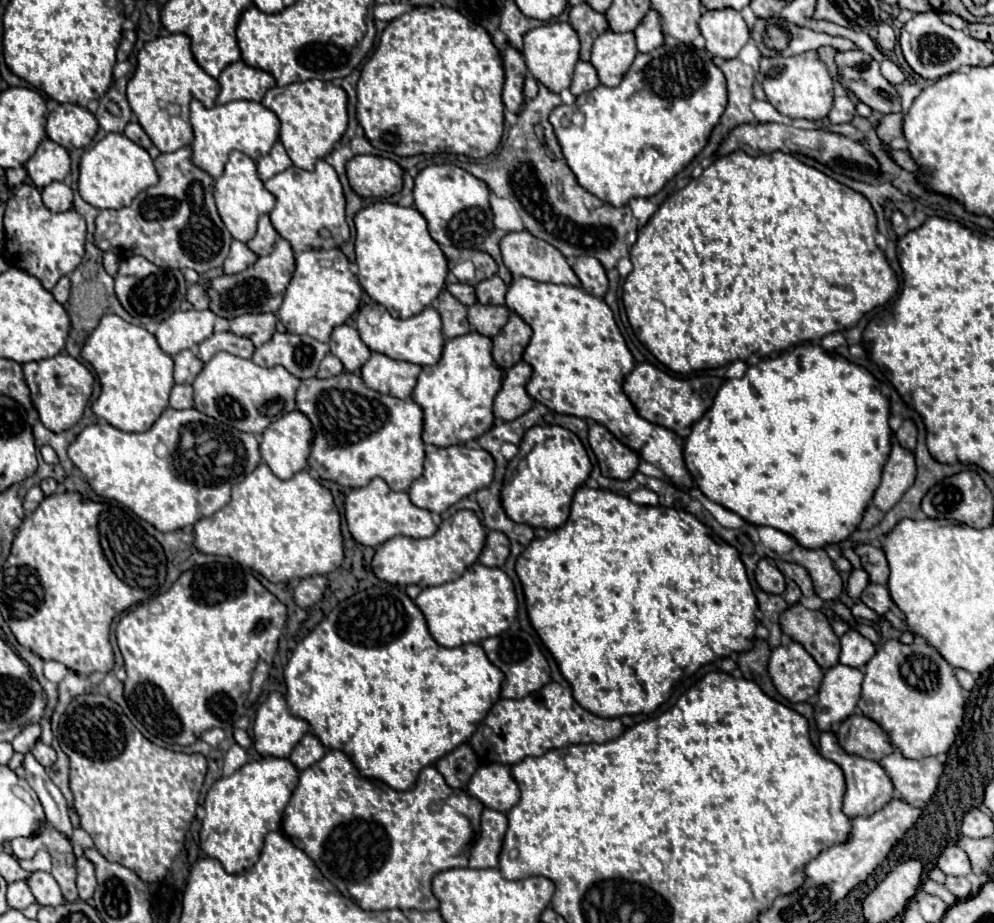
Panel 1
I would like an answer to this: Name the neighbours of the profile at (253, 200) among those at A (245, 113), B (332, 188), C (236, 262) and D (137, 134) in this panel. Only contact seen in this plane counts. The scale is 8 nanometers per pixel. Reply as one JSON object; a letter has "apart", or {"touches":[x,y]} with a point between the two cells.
{"A":{"touches":[228,159]},"B":{"touches":[273,195]},"C":{"touches":[239,240]},"D":"apart"}

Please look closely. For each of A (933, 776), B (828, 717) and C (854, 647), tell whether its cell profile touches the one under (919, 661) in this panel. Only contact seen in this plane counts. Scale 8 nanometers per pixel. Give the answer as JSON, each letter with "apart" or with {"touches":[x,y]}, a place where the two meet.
{"A":{"touches":[915,758]},"B":{"touches":[860,688]},"C":{"touches":[871,658]}}

